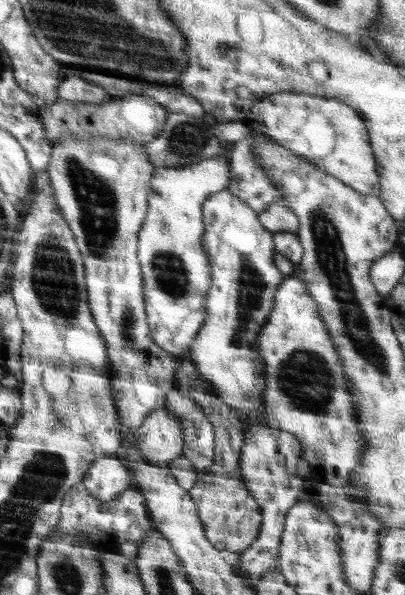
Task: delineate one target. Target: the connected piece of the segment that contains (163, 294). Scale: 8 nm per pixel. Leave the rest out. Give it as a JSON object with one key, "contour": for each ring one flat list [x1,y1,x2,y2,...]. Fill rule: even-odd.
{"contour":[[231,147,226,149,224,155,218,155,218,157,204,158,200,162,194,162,188,166,176,166,172,168,158,168,156,170,156,177,152,177,152,197,147,198,147,215,148,221,143,221,144,229,140,229,140,261,144,261,144,296,147,301,147,314,148,325,151,325,151,334,154,341,161,348,164,348,166,352,172,353,172,356,177,359,188,359,191,351,191,345,195,342,195,338,199,334,199,329,206,320,206,292,208,292,208,286,212,282,209,273,209,262,206,257,206,251,201,245,202,235,204,232,204,225,202,222,202,207,203,203,208,200,208,197,213,193,222,192,228,187,228,183,231,181,229,152]]}

